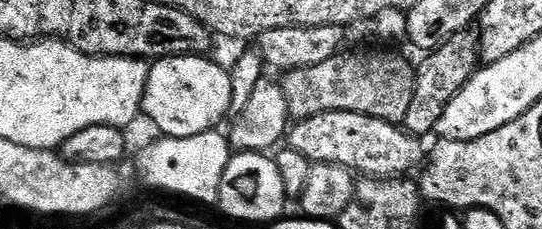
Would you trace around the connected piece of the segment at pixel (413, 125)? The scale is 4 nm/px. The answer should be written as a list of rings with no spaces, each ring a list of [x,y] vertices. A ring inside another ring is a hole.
[[[468,33],[454,35],[450,39],[445,39],[436,50],[427,52],[423,56],[421,63],[415,64],[416,84],[414,85],[414,95],[410,101],[410,109],[406,109],[406,117],[402,124],[403,130],[415,137],[425,137],[432,135],[436,130],[438,121],[450,105],[454,98],[466,85],[466,81],[472,78],[474,66],[478,59],[478,43],[472,39]]]

